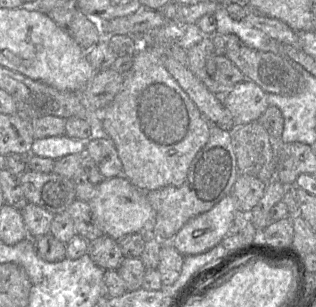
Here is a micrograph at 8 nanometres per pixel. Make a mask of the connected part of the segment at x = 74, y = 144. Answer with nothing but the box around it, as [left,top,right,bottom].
[31,134,87,161]

